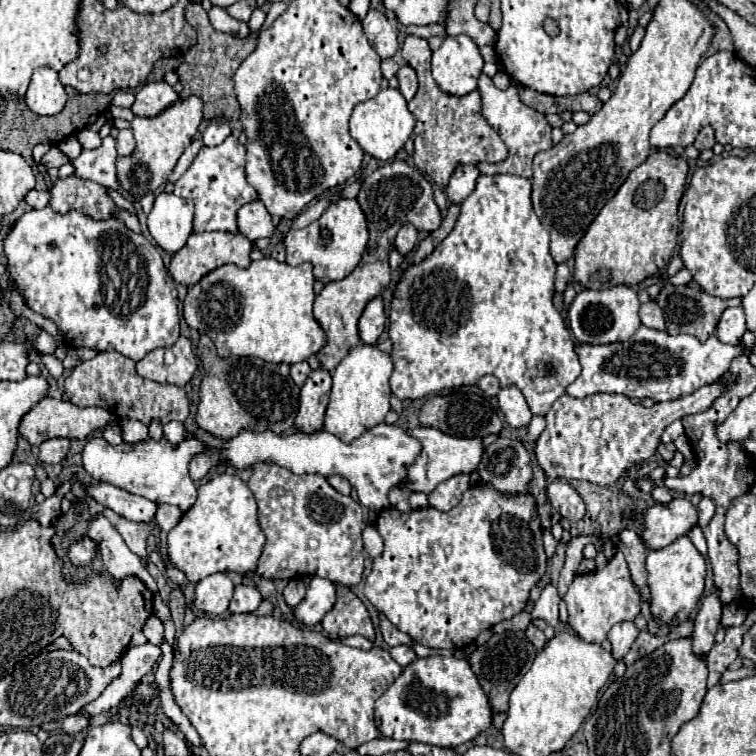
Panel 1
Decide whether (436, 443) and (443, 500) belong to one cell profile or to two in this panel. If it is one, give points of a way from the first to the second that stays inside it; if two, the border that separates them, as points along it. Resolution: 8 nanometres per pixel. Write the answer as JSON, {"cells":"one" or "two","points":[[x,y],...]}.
{"cells":"two","points":[[428,494],[439,483],[445,482],[455,475],[469,474]]}

